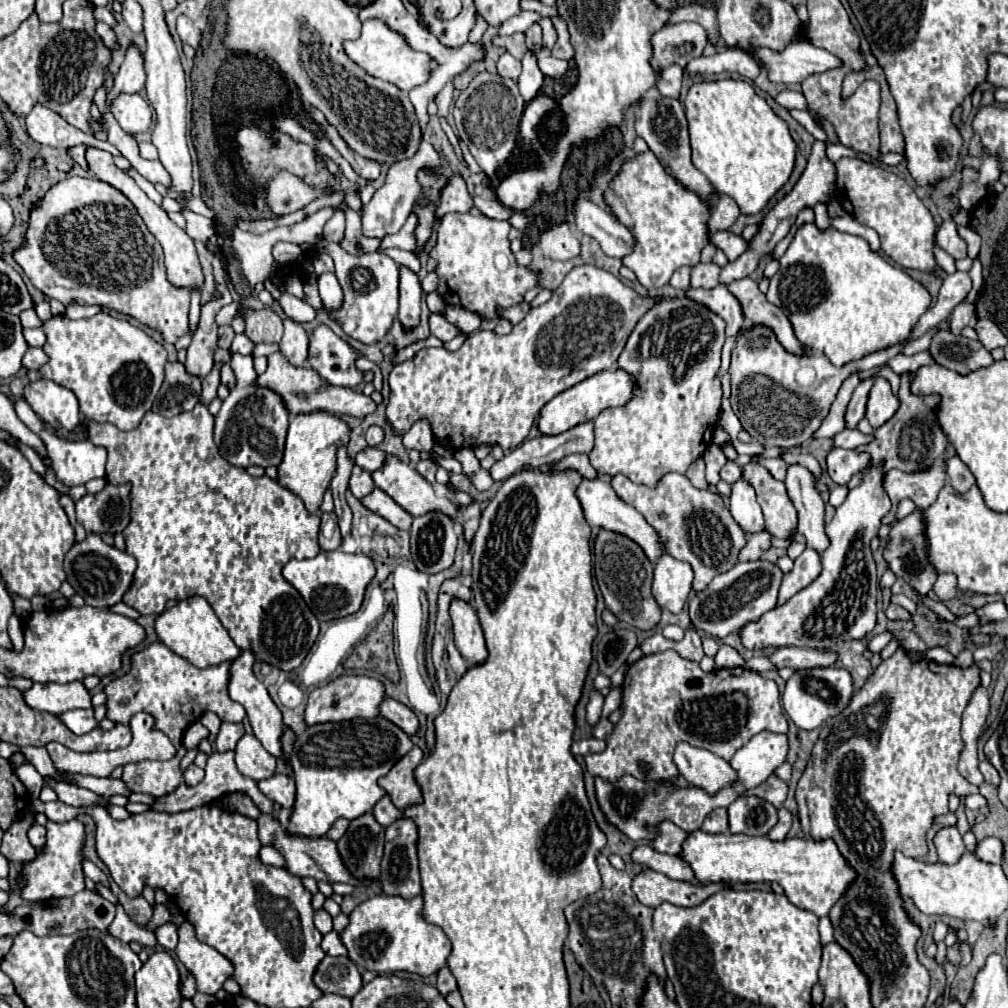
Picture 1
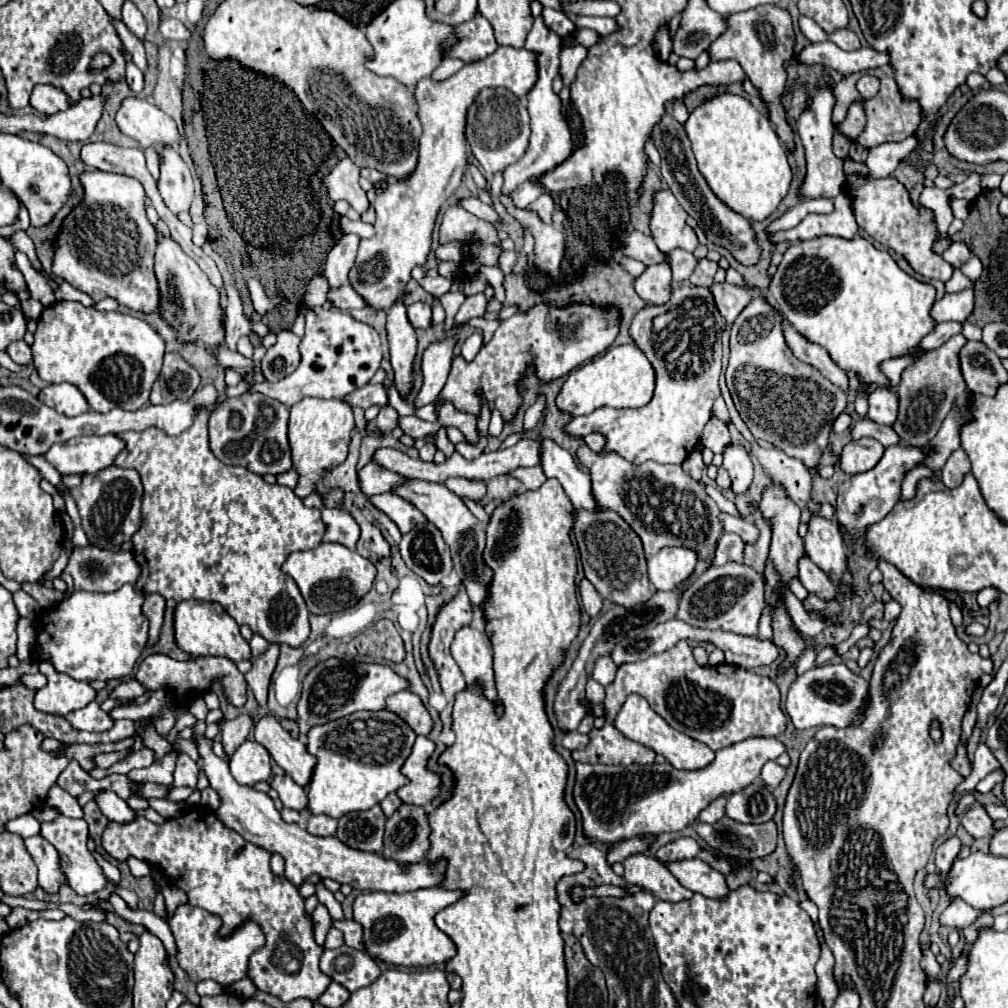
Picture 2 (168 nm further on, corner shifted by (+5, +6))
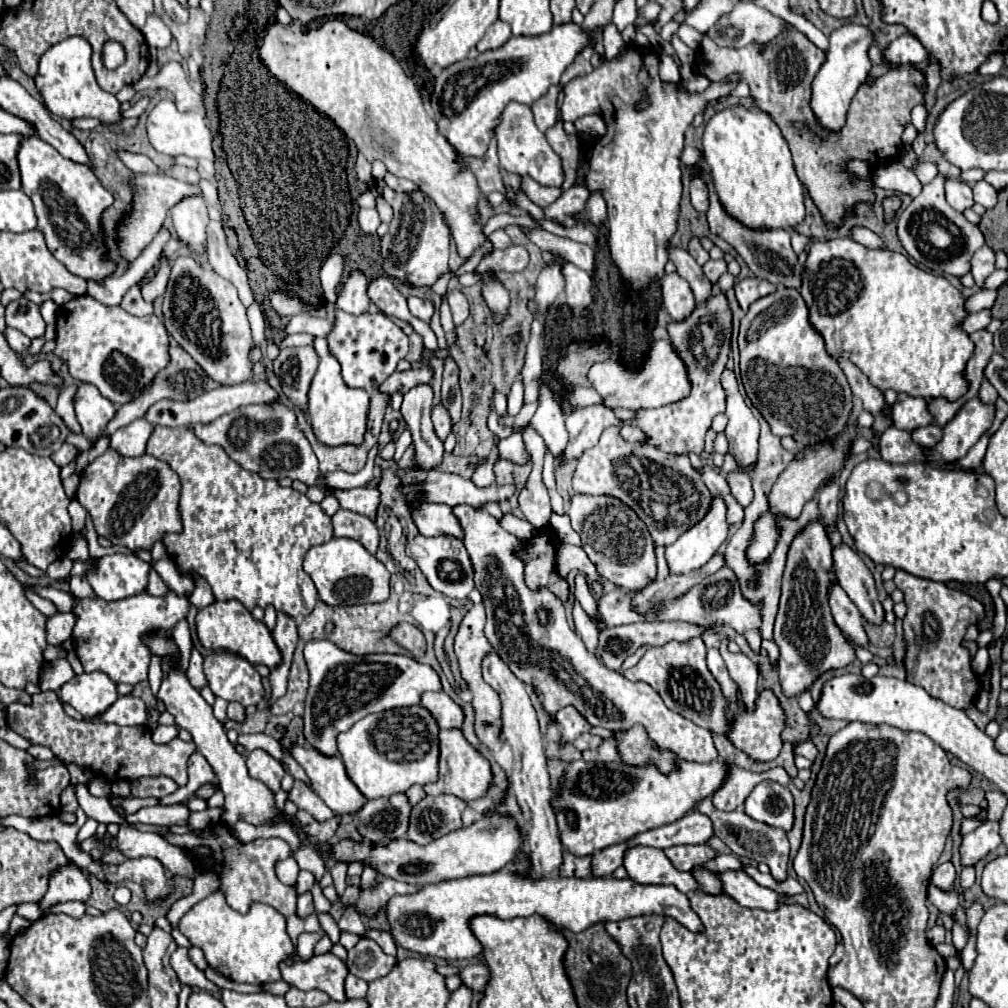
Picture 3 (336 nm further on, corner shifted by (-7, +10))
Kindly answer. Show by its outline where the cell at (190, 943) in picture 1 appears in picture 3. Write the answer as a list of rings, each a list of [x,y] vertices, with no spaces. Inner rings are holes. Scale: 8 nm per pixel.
[[[216,891],[202,899],[200,903],[196,903],[180,919],[180,931],[188,937],[192,945],[204,951],[206,961],[212,969],[238,983],[260,985],[282,979],[278,963],[280,961],[288,963],[290,961],[288,957],[294,951],[294,945],[286,933],[286,921],[278,911],[264,903],[252,903],[250,911],[242,915],[226,903],[222,891]]]

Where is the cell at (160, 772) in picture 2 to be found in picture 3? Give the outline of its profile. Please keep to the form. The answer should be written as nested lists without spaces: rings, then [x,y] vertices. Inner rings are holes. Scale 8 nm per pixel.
[[[40,691],[32,695],[32,703],[10,703],[6,723],[10,729],[26,737],[34,745],[46,745],[54,751],[56,757],[82,765],[90,769],[94,775],[116,781],[116,779],[134,779],[134,777],[158,777],[166,775],[174,779],[178,785],[188,783],[186,763],[188,757],[196,751],[196,743],[172,739],[168,745],[154,745],[150,739],[148,727],[120,727],[120,725],[106,725],[106,723],[88,723],[76,721],[64,713],[64,707],[54,691]]]

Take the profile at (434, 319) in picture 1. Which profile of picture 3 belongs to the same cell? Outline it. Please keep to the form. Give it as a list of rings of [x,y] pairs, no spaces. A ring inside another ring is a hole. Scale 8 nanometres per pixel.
[[[410,297],[408,299],[408,309],[414,317],[430,323],[432,315],[434,315],[434,303],[430,299],[418,299],[418,297]]]

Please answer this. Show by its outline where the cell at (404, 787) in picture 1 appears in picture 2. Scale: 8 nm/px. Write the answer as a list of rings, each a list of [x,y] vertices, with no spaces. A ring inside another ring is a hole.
[[[422,735],[416,737],[412,753],[402,767],[402,773],[410,779],[408,785],[398,789],[398,797],[404,803],[426,805],[426,803],[432,803],[434,797],[438,797],[442,787],[442,777],[428,769],[428,759],[434,753],[434,749],[436,749],[434,741]]]

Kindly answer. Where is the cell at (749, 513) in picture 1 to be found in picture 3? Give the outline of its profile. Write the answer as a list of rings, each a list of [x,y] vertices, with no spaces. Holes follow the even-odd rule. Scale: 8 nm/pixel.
[[[726,369],[722,373],[722,385],[726,389],[726,437],[730,443],[730,455],[736,459],[740,467],[754,469],[758,463],[758,419],[744,403],[732,371]]]

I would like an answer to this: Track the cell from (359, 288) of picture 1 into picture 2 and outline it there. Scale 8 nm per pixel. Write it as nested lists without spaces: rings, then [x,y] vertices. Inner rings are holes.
[[[500,45],[486,59],[466,63],[458,73],[444,81],[422,79],[416,85],[414,99],[418,105],[418,117],[422,121],[420,157],[416,171],[406,181],[392,181],[386,193],[374,201],[376,209],[376,235],[360,241],[356,265],[350,271],[352,287],[374,309],[388,309],[396,303],[400,293],[412,279],[412,269],[424,267],[432,247],[432,229],[436,215],[444,201],[460,187],[462,175],[468,165],[466,143],[466,113],[478,97],[480,89],[504,87],[516,97],[526,97],[538,81],[538,55],[528,49]]]

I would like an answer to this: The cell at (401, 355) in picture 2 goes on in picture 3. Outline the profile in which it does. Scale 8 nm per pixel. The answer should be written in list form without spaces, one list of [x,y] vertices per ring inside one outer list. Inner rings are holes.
[[[416,385],[404,393],[402,417],[412,433],[416,445],[416,465],[422,469],[432,469],[442,461],[442,441],[436,437],[432,427],[432,387]]]

